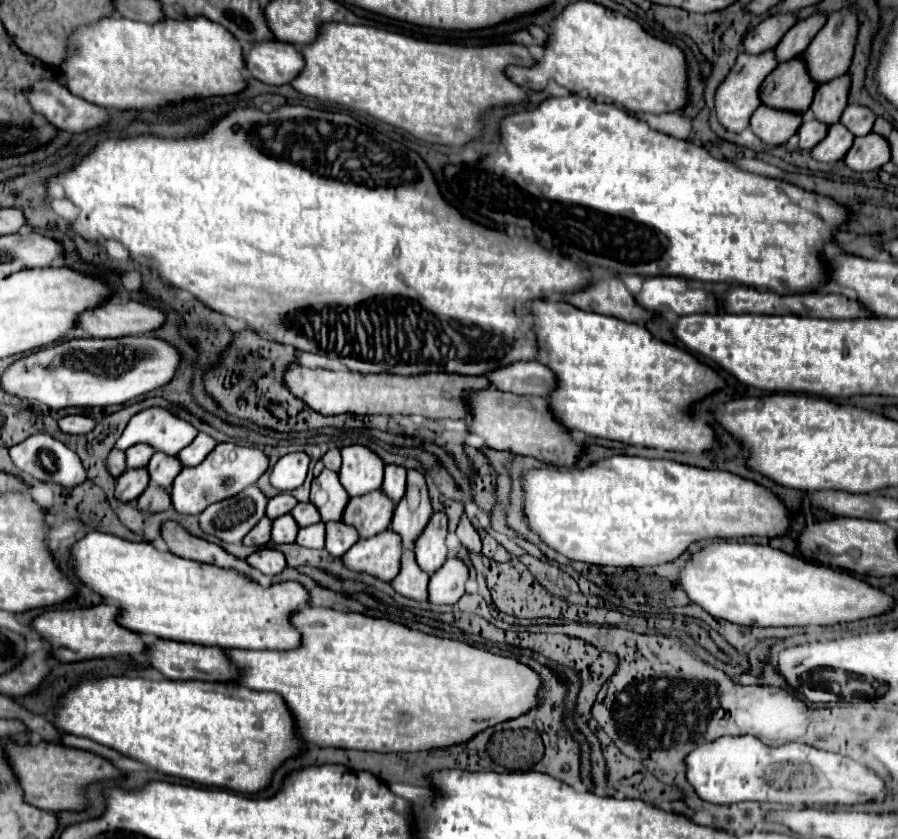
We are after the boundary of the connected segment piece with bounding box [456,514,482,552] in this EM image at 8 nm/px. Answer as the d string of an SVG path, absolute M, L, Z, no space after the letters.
M462 514L462 518L460 518L456 534L462 540L462 544L468 548L468 552L480 552L480 548L482 548L480 536L478 536L476 528L472 526L472 522L470 522L470 518L466 514Z

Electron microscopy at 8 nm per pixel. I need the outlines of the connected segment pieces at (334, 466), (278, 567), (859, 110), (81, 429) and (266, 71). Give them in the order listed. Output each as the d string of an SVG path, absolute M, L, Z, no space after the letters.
M330 448L314 466L314 476L320 476L320 472L328 468L328 470L334 470L338 472L340 470L340 450L338 448Z
M272 548L256 550L254 554L250 554L246 558L246 562L252 568L256 568L262 574L268 574L268 576L276 576L276 574L280 574L286 568L286 560L284 560L282 552L280 550L272 550Z
M848 106L840 118L840 122L854 134L854 136L866 136L874 126L876 114L866 106Z
M64 416L58 420L58 426L68 434L88 434L94 430L96 422L88 416Z
M260 42L246 52L246 66L250 74L272 86L290 84L302 70L302 52L294 44L284 42Z

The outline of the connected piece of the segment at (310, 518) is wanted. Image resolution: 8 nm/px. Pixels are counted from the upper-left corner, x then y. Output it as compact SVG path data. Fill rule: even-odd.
M306 502L306 504L298 504L290 514L294 516L294 520L296 520L300 526L310 526L310 524L320 522L320 514L318 514L316 506L310 504L310 502Z

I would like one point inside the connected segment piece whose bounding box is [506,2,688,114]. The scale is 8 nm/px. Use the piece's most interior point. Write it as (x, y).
(595, 51)

